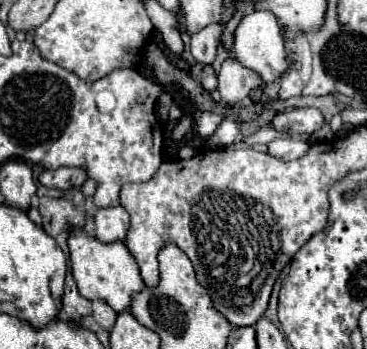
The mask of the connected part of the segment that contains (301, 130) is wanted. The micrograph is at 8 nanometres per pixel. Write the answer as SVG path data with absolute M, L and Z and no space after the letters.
M295 108L275 114L273 128L287 134L313 134L323 126L323 116L317 108Z

